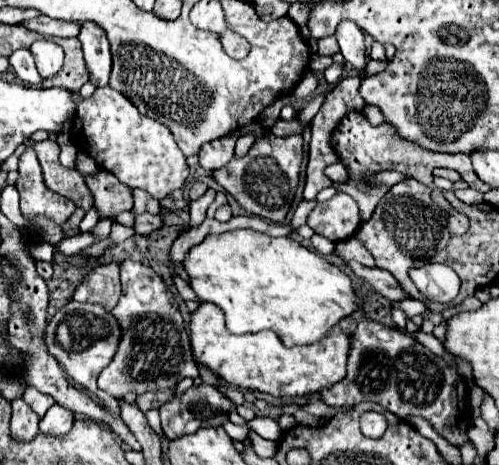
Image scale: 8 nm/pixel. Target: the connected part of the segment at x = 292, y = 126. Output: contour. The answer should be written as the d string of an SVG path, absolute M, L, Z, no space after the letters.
M278 119L278 121L272 125L270 131L272 131L276 137L284 137L284 135L292 135L292 133L302 133L304 127L302 127L296 119L292 119L292 121Z

